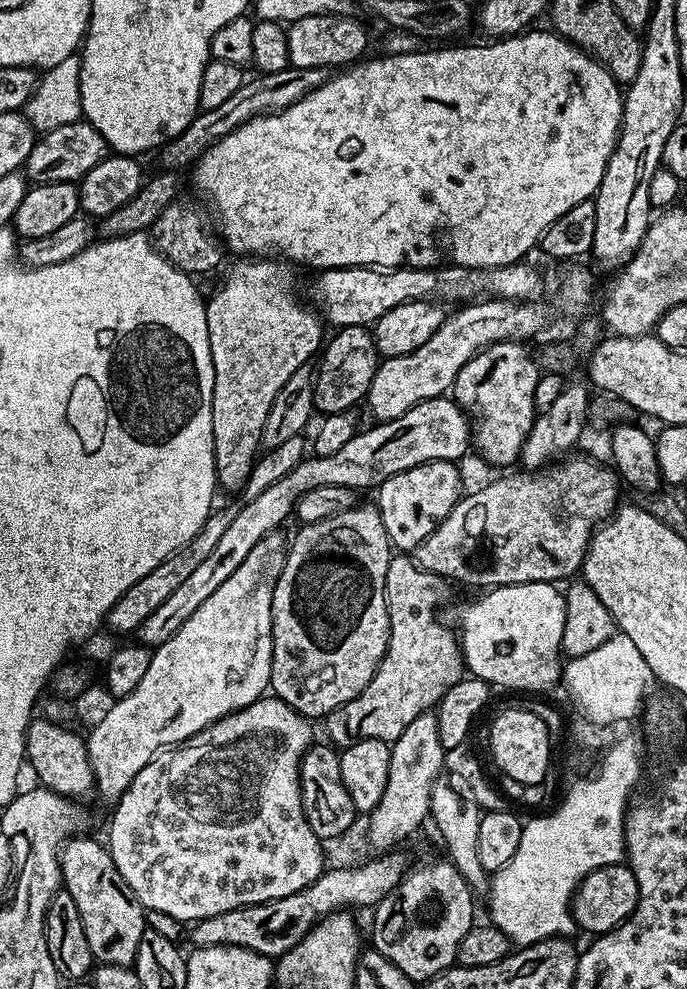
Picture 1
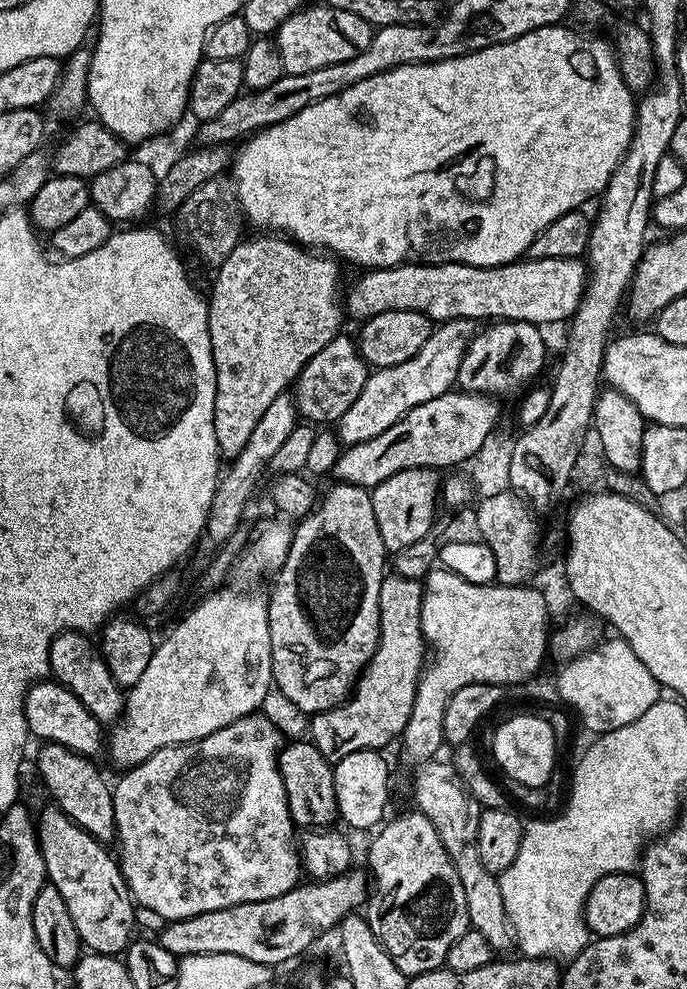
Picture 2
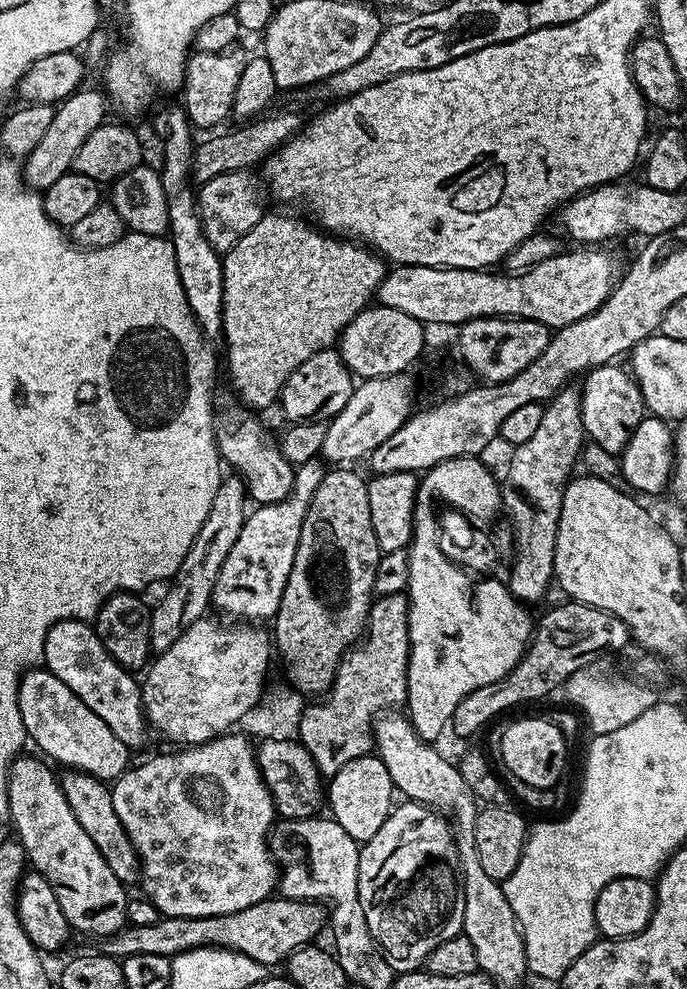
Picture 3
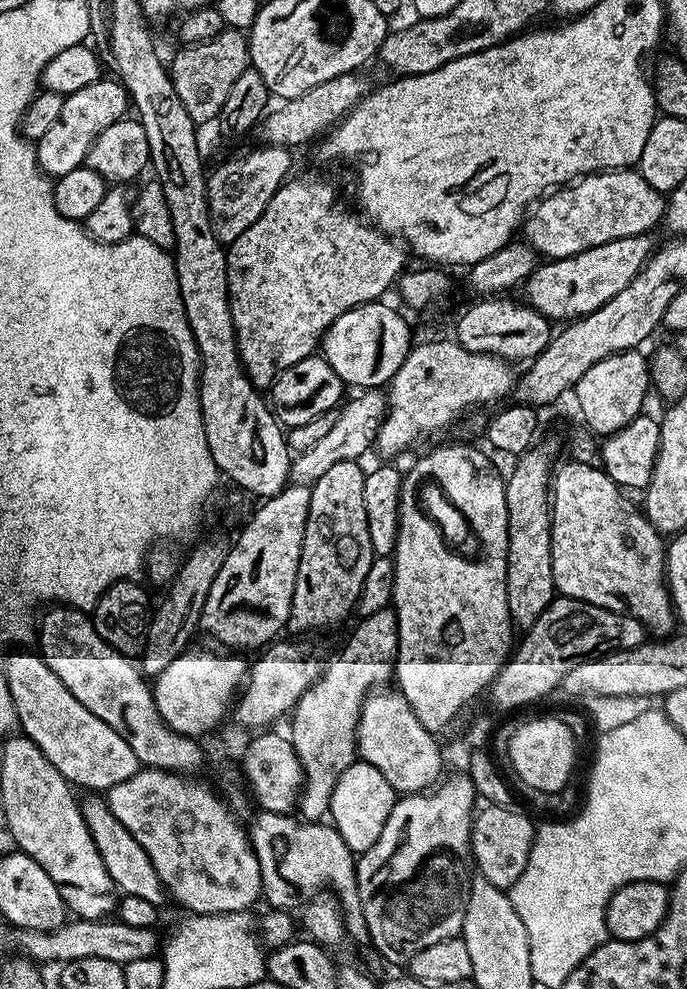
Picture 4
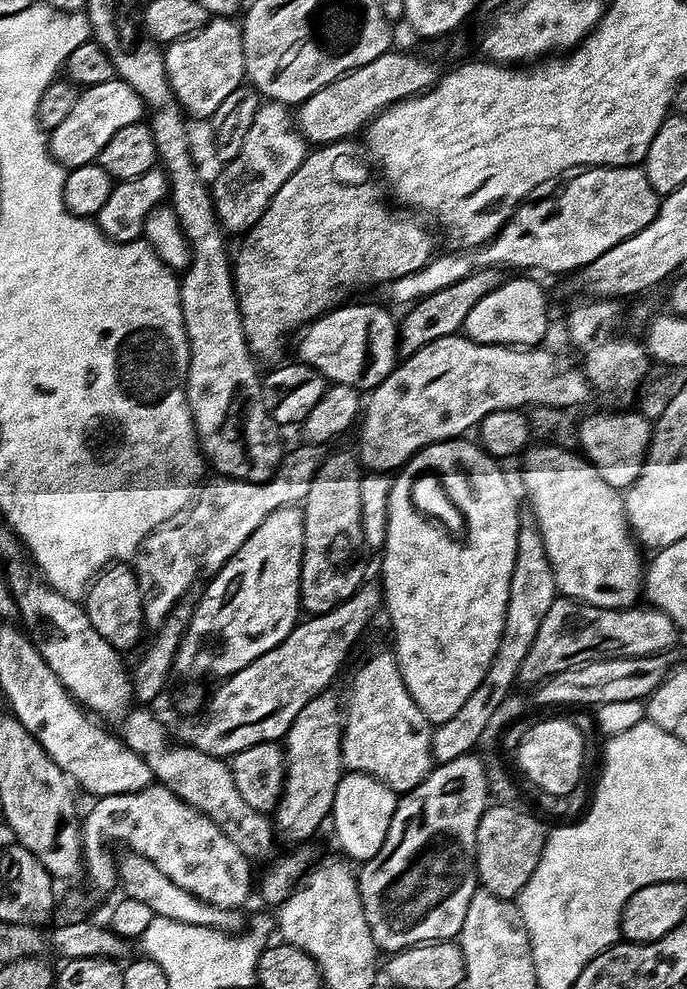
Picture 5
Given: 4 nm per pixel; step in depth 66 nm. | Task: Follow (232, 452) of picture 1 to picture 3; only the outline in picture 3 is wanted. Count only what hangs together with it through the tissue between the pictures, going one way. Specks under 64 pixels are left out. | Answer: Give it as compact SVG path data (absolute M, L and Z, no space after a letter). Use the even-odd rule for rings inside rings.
M265 211L260 221L250 230L246 230L246 234L242 234L242 238L238 238L238 242L234 242L231 250L223 253L222 256L224 265L224 281L222 282L224 360L228 363L228 380L232 383L233 390L240 395L242 403L249 404L252 408L268 408L271 404L273 407L279 401L280 391L286 382L286 378L290 378L290 374L294 374L294 370L298 370L298 366L302 366L302 362L306 362L306 358L310 358L310 354L318 354L324 348L333 347L339 341L340 334L346 325L359 312L363 312L365 308L369 307L376 288L384 281L385 261L377 253L373 252L371 248L363 243L353 242L348 238L337 238L316 226L308 228L309 221L307 219L304 220L299 220L298 217L291 216L288 212Z

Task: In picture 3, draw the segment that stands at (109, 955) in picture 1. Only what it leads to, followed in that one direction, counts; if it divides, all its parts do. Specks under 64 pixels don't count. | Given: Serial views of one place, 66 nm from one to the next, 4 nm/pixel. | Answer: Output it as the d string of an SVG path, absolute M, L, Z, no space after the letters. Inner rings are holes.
M28 755L17 756L13 764L8 767L8 816L16 827L17 834L20 835L17 836L18 842L24 848L27 863L44 876L46 882L50 882L54 895L58 898L58 906L62 906L62 914L66 914L69 929L76 931L77 928L88 936L96 936L95 938L113 936L128 924L130 896L129 893L124 893L126 885L114 876L102 854L94 846L93 839L82 830L78 818L74 818L74 810L70 810L70 804L66 802L66 796L60 789L57 773L52 773L43 759L35 760Z

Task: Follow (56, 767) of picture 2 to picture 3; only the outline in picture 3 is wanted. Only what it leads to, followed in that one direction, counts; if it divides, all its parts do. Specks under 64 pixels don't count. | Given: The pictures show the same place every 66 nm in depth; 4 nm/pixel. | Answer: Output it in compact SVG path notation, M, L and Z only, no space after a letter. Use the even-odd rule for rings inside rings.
M68 770L63 774L65 776L59 777L60 789L66 796L66 802L70 804L70 810L74 810L74 818L78 818L82 830L93 839L94 846L98 848L116 878L126 886L132 885L134 881L137 883L140 878L139 856L129 841L128 831L122 826L118 813L114 810L111 787L97 776L88 776L85 772Z

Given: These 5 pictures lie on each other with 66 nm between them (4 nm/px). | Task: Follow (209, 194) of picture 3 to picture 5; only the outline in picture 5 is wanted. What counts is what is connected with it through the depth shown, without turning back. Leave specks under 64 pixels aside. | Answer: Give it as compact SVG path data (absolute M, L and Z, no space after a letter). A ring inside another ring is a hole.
M275 102L261 103L258 114L254 114L254 126L250 126L242 141L238 158L223 165L218 178L210 183L212 205L225 233L247 233L262 218L270 198L278 194L282 182L302 166L310 151L301 132L294 123L294 116L285 105Z

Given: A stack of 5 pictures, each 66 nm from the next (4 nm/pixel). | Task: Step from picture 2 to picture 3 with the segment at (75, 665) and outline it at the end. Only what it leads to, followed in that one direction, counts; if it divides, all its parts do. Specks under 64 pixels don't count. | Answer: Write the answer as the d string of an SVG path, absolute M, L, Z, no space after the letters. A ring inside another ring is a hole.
M63 620L54 626L46 634L44 643L43 667L54 673L130 750L136 750L144 744L144 728L146 729L146 717L140 698L141 685L138 683L129 669L124 668L102 646L95 627L87 620Z

